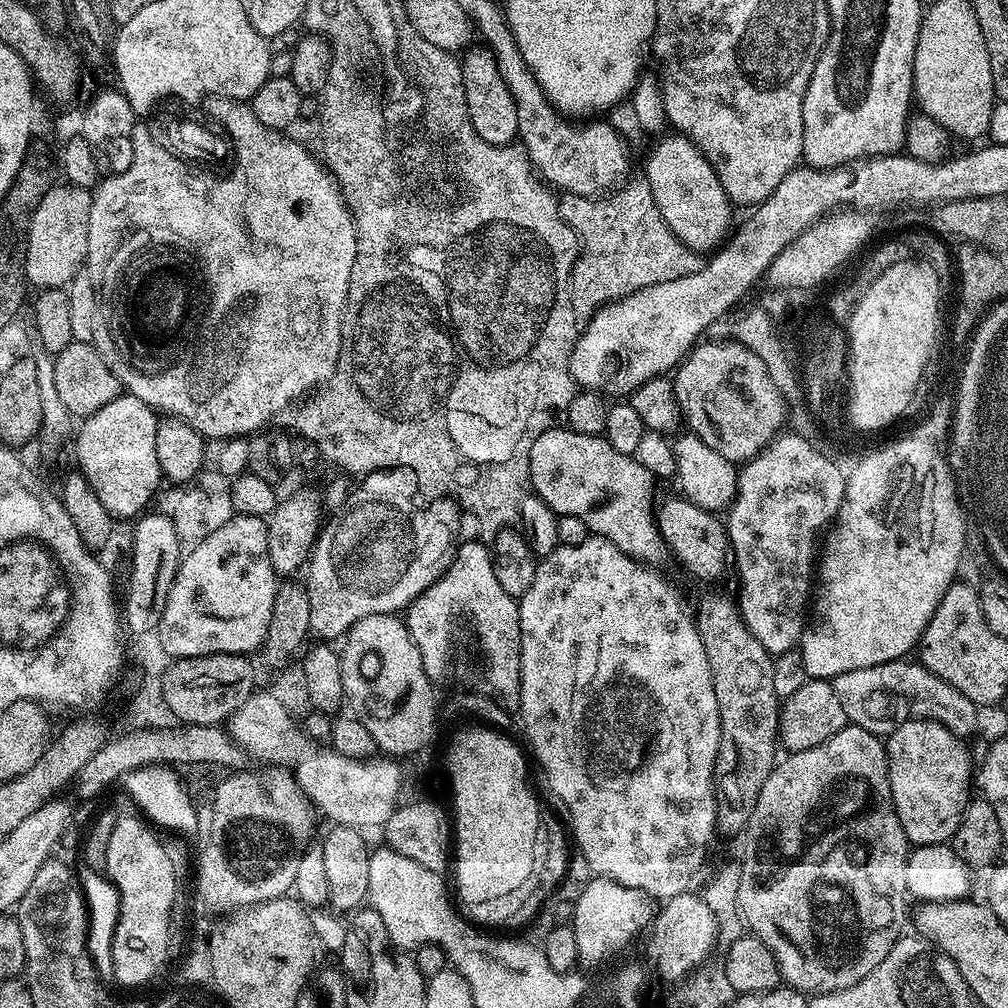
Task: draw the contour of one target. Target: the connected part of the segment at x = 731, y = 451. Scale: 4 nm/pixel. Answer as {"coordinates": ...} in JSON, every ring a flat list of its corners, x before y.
{"coordinates":[[740,340,734,342,706,342,695,346,682,360,673,375,673,388,677,407,689,424,691,433,702,438,702,442,718,452,728,461,742,464,767,448,783,429,786,409,783,396,774,386,760,356,750,352]]}

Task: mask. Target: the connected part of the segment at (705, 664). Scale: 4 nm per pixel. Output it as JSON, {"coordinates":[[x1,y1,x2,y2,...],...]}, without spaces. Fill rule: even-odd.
{"coordinates":[[589,534,589,535,588,535,588,537,587,537,587,538,586,538,586,542,582,542,582,546,566,546,566,545,565,545,565,544,561,544,561,545,560,545,560,547,558,547,558,548,556,548,556,549,554,549,554,550,553,550,553,552,552,552,552,553,550,553,550,555,549,555,549,556,546,556,546,557,543,557,543,559,541,559,541,560,540,560,540,561,539,561,539,563,537,563,537,566,536,566,536,573,535,573,535,574,534,574,534,582,532,582,532,583,531,583,531,585,530,585,530,588,529,588,529,589,528,589,528,590,526,590,526,592,525,592,525,594,524,594,524,596,523,596,523,597,521,597,521,598,520,598,520,599,519,599,519,600,518,600,518,603,519,603,519,605,520,605,520,629,521,629,521,630,522,630,522,654,521,654,521,655,520,655,520,657,521,657,521,658,522,658,522,666,521,666,521,667,520,667,520,702,519,702,519,705,518,705,518,713,519,713,519,712,520,712,520,720,521,720,521,722,522,722,522,723,524,723,524,732,525,732,525,734,526,734,526,735,528,735,528,740,529,740,529,742,530,742,530,743,532,743,532,752,533,752,533,754,534,754,534,755,536,755,536,760,537,760,537,762,538,762,538,763,540,763,540,764,541,764,541,766,542,766,542,767,544,767,544,776,545,776,545,778,546,778,546,779,548,779,548,784,549,784,549,786,550,786,550,787,552,787,552,792,553,792,553,794,554,794,554,795,556,795,556,796,557,796,557,798,558,798,558,799,560,799,560,800,561,800,561,802,562,802,562,803,564,803,564,808,565,808,565,810,566,810,566,811,568,811,568,820,569,820,569,821,568,821,568,820,567,820,567,823,568,823,568,824,569,824,569,825,570,825,570,836,571,836,571,839,572,839,572,840,573,840,573,841,574,841,574,844,575,844,575,847,576,847,576,848,577,848,577,849,578,849,578,852,579,852,579,853,580,853,580,854,582,854,582,855,584,855,584,856,585,856,585,858,586,858,586,861,587,861,587,862,588,862,588,863,589,863,589,864,590,864,590,870,591,870,591,871,592,871,592,873,594,873,594,874,595,874,595,875,596,875,596,876,597,876,597,877,600,877,600,878,603,878,603,879,605,879,605,880,613,880,613,881,614,881,614,882,618,882,618,883,619,883,619,884,621,884,621,885,622,885,622,886,630,886,630,887,631,887,631,888,637,888,637,889,638,889,638,890,642,890,642,891,643,891,643,892,645,892,645,893,646,893,646,894,647,894,647,896,651,896,651,897,653,897,653,898,655,898,655,899,656,899,656,900,657,900,657,901,660,901,660,902,663,902,663,901,665,901,665,900,672,900,672,899,674,899,674,898,675,898,675,896,677,896,677,895,678,895,678,894,682,894,682,893,683,893,683,892,687,892,687,891,689,891,689,889,691,889,691,888,692,888,692,887,693,887,693,885,692,885,692,879,694,879,694,878,695,878,695,876,696,876,696,875,698,875,698,874,699,874,699,872,700,872,700,867,702,867,702,866,703,866,703,864,704,864,704,859,706,859,706,858,707,858,707,856,708,856,708,847,710,847,710,846,711,846,711,844,712,844,712,835,714,835,714,834,715,834,715,835,717,835,717,832,718,832,718,825,717,825,717,822,716,822,716,797,717,797,717,795,718,795,718,793,717,793,717,791,716,791,716,785,715,785,715,783,714,783,714,777,715,777,715,775,716,775,716,759,717,759,717,758,718,758,718,748,719,748,719,746,720,746,720,715,719,715,719,714,718,714,718,698,714,698,714,682,713,682,713,681,712,681,712,671,711,671,711,670,710,670,710,662,709,662,709,661,708,661,708,659,707,659,707,658,706,658,706,646,702,646,702,638,701,638,701,637,700,637,700,635,699,635,699,634,698,634,698,630,697,630,697,629,696,629,696,622,695,622,695,619,694,619,694,616,693,616,693,613,692,613,692,612,691,612,691,611,690,611,690,608,689,608,689,605,688,605,688,608,687,608,687,606,686,606,686,605,684,605,684,600,683,600,683,598,682,598,682,597,680,597,680,596,679,596,679,594,678,594,678,593,676,593,676,588,675,588,675,586,674,586,674,585,672,585,672,584,671,584,671,582,670,582,670,581,668,581,668,580,663,580,663,578,662,578,662,577,660,577,660,576,659,576,659,574,658,574,658,573,656,573,656,572,655,572,655,570,654,570,654,569,652,569,652,568,655,568,655,567,652,567,652,566,649,566,649,565,648,565,648,564,647,564,647,563,644,563,644,562,641,562,641,561,640,561,640,560,638,560,638,559,637,559,637,558,636,558,636,557,634,557,634,556,628,556,628,555,627,555,627,553,625,553,625,552,623,552,623,551,622,551,622,549,621,549,621,548,619,548,619,547,618,547,618,546,614,546,614,542,610,542,610,541,609,541,609,540,608,540,608,539,606,539,606,537,604,537,604,536,598,536,598,535,595,535,595,534]]}

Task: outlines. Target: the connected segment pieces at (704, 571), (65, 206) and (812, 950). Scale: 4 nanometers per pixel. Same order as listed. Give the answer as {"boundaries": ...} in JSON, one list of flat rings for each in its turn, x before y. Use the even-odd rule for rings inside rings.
{"boundaries":[[[675,494,669,500,659,501,658,507,654,512,654,521,660,537,664,540,665,549,672,552,680,559,680,564,692,576,697,576,700,580,712,580,715,576,720,576,724,572,724,567,730,564,730,549,728,546,728,534,725,525,719,515,702,510,694,506,694,502,685,500,683,495]],[[67,182,53,183,52,188,38,202,34,218,30,218,28,231,28,280,33,289,64,288,85,267,88,251,86,242,90,238,90,206,93,193,87,188]],[[849,723,847,728,838,730,826,742,818,742,818,746,810,746,810,750,789,752,773,768,770,778,766,778,762,790,758,794,758,802,754,802,754,810,750,814,746,827,743,829,744,858,739,861,741,866,741,885,738,887,737,902,740,914,751,935,758,937,772,951,776,965,780,967,780,975,787,987,805,994,819,994,846,990,846,986,854,986,854,982,862,982,886,954,895,946,905,931,904,919,909,919,908,887,906,886,906,866,910,855,910,845,902,830,902,822,898,822,896,807,892,801,892,791,888,781,888,749,881,737,860,729]]]}

